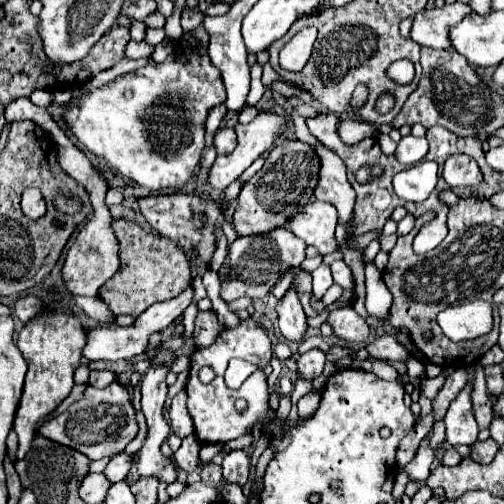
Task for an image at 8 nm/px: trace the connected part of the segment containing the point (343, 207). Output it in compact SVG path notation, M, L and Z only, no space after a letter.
M327 147L317 149L321 157L319 183L315 187L315 199L329 201L339 211L339 223L349 231L349 217L353 217L355 193L345 175L345 163Z

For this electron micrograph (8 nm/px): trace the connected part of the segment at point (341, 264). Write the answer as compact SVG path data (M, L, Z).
M344 260L334 261L330 265L332 277L334 283L341 286L343 289L353 290L355 287L354 278L352 272Z

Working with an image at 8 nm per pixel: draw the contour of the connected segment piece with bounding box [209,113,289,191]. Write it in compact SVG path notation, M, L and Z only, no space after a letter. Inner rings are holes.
M259 113L251 123L241 125L235 123L235 131L239 131L239 145L231 155L219 155L209 171L209 183L223 191L225 187L229 187L257 157L261 157L265 151L269 151L275 143L275 139L289 127L289 119L285 115L275 115L275 113Z

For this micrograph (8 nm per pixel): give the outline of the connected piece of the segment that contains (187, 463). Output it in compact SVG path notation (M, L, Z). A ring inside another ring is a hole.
M194 434L182 439L181 447L173 455L179 469L183 469L187 473L197 469L199 465L200 444Z

